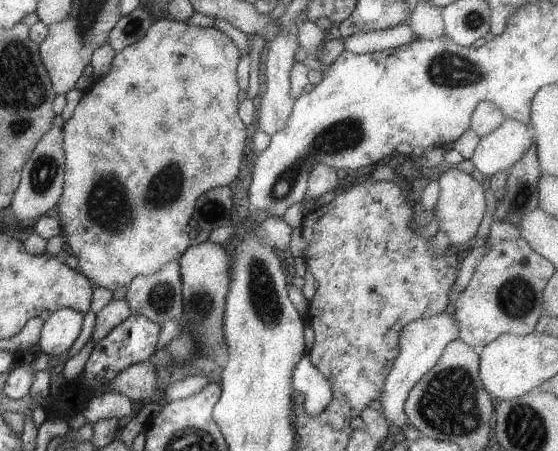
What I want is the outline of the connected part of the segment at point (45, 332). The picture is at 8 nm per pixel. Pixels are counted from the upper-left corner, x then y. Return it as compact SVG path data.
M71 308L51 312L40 329L38 345L41 353L60 356L73 346L82 326L82 313Z

